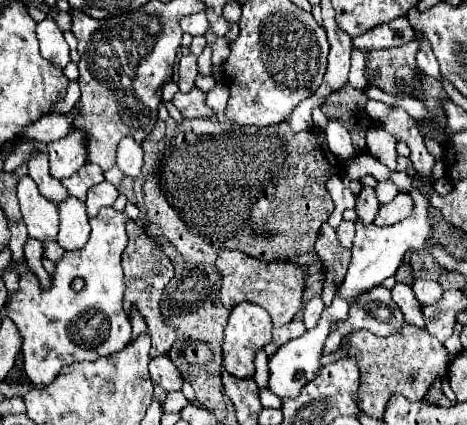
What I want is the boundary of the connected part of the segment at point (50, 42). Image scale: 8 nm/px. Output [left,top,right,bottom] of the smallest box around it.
[36,17,70,67]

